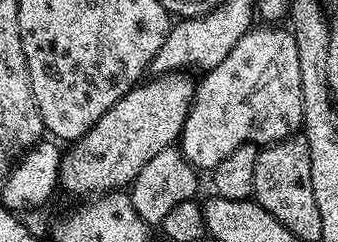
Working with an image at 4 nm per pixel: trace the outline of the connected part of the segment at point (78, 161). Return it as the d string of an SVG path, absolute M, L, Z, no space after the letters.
M161 73L148 83L142 81L136 87L130 89L123 97L119 97L119 101L115 101L115 105L111 105L111 109L107 109L107 113L103 113L103 117L99 117L99 121L95 121L95 125L91 130L72 144L70 151L66 150L61 156L61 175L59 183L62 188L64 186L73 195L91 195L87 197L101 197L104 191L117 191L120 187L128 188L132 184L133 178L139 173L139 169L143 169L143 165L147 165L147 161L151 161L151 157L155 157L155 153L163 153L163 149L174 146L180 140L181 130L185 124L185 118L189 112L189 106L193 104L193 97L195 94L194 80L189 80L190 76L185 73Z

